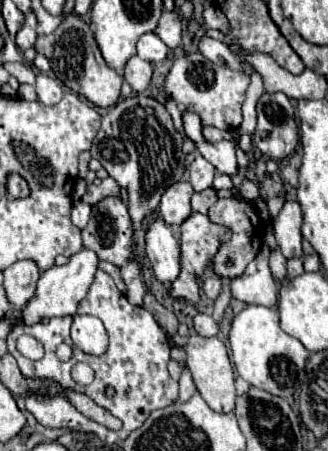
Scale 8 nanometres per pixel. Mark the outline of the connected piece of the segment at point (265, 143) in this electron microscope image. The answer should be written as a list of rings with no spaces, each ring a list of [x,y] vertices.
[[[264,92],[256,104],[258,126],[252,134],[254,146],[272,160],[288,158],[298,144],[298,126],[290,98],[282,92]]]

